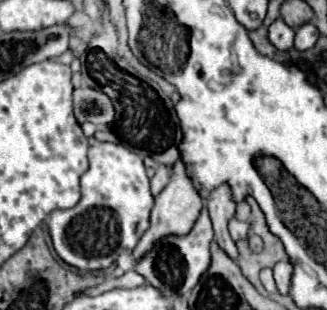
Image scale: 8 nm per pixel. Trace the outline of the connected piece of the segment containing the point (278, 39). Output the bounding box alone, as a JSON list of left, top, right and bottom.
[270,18,294,50]

